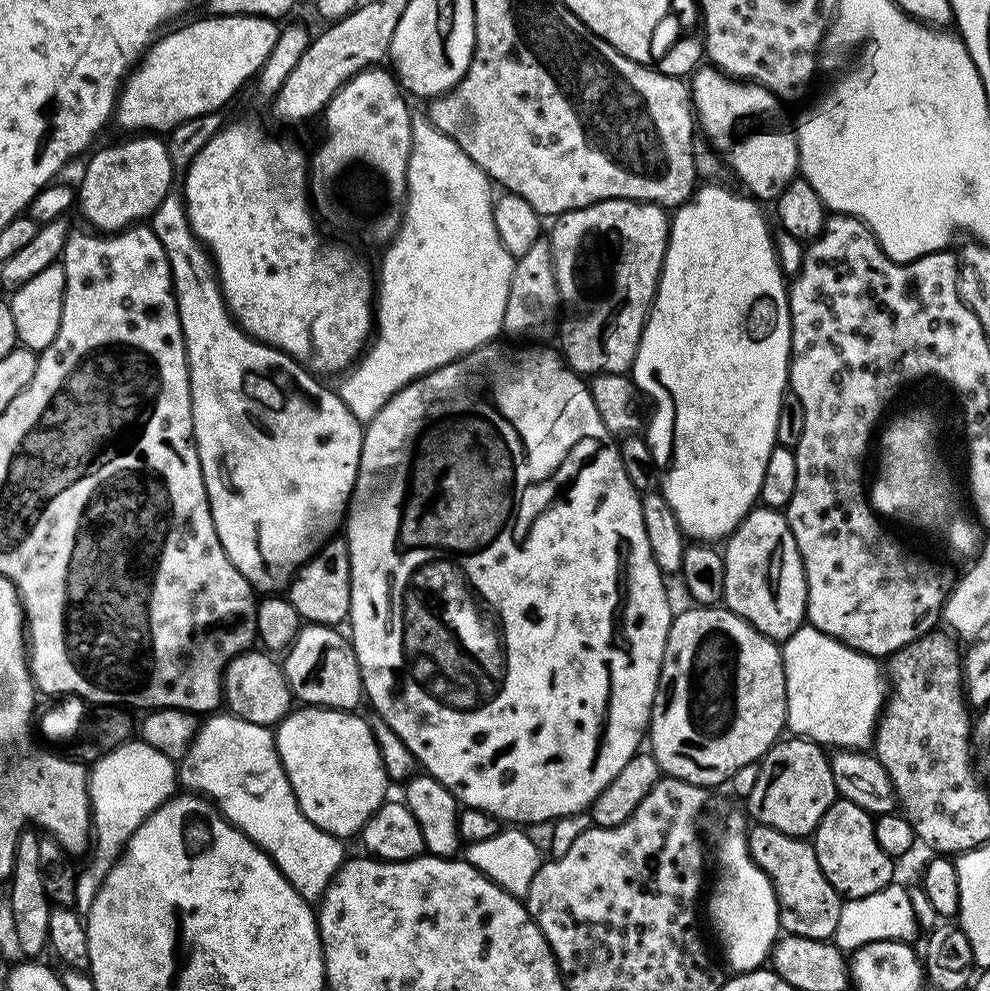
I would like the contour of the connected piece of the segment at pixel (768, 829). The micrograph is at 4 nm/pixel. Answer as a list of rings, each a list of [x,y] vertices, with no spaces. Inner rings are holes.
[[[753,823],[747,829],[748,849],[752,861],[770,878],[776,891],[776,901],[780,907],[780,927],[787,935],[801,936],[811,940],[831,941],[838,928],[838,918],[842,897],[830,886],[822,866],[818,866],[815,843],[807,839],[782,834],[769,824]]]

